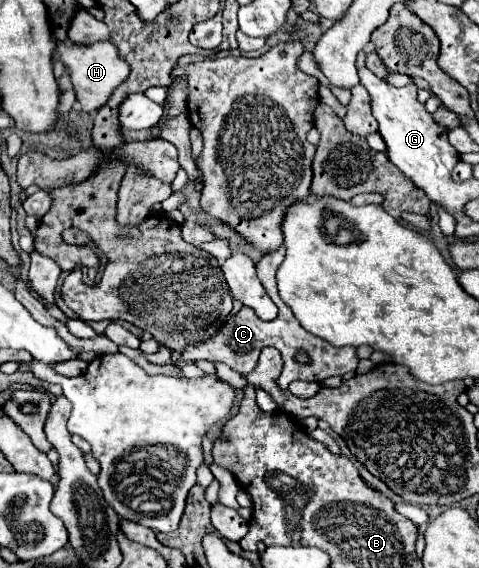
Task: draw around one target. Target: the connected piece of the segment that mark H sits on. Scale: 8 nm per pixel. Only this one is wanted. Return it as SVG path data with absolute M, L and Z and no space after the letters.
M57 42L53 50L53 58L67 64L77 100L83 112L93 112L101 108L109 94L127 78L129 64L119 58L117 48L111 42L93 42L93 44L71 44L71 42Z

